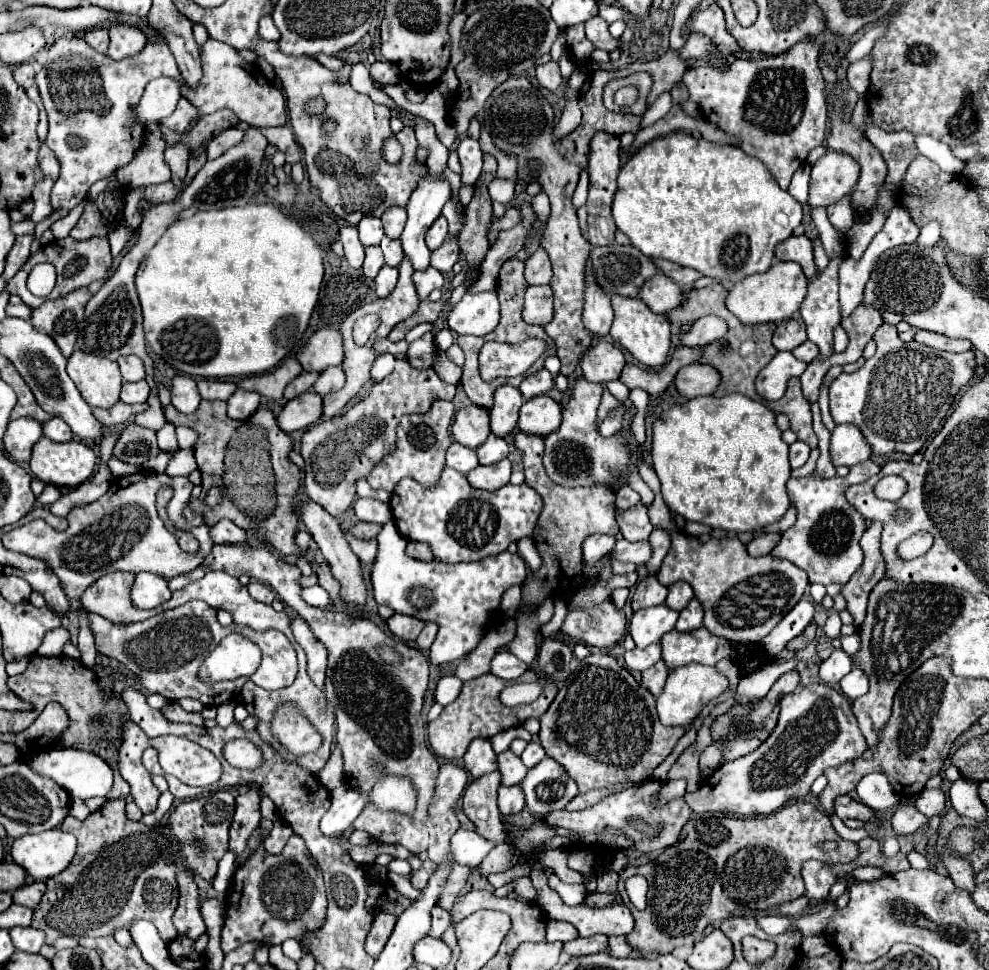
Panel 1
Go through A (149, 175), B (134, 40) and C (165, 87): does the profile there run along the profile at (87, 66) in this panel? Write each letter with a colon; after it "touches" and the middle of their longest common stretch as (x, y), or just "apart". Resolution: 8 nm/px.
A: touches (133, 158)
B: touches (126, 57)
C: touches (148, 83)

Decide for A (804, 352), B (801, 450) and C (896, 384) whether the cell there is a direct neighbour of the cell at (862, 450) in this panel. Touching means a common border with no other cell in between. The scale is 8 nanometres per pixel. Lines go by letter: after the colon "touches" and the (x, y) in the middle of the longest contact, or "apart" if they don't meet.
A: apart
B: apart
C: touches (861, 433)

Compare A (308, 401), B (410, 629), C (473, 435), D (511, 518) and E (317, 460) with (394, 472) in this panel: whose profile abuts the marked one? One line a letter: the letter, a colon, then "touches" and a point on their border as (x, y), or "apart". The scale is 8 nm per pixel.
A: apart
B: apart
C: touches (450, 430)
D: touches (419, 481)
E: touches (395, 438)

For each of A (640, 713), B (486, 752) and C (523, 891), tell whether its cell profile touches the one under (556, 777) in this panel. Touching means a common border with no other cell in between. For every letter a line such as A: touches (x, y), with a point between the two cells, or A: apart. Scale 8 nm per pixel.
A: touches (565, 771)
B: apart
C: apart

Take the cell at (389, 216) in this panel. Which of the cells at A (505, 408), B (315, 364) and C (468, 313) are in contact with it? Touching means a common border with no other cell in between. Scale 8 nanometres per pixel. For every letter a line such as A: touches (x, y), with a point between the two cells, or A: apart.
A: apart
B: apart
C: apart

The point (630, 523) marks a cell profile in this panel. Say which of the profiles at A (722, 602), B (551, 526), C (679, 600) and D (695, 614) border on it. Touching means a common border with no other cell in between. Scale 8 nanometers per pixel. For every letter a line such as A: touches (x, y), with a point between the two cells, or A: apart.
A: touches (649, 518)
B: touches (617, 522)
C: apart
D: apart

